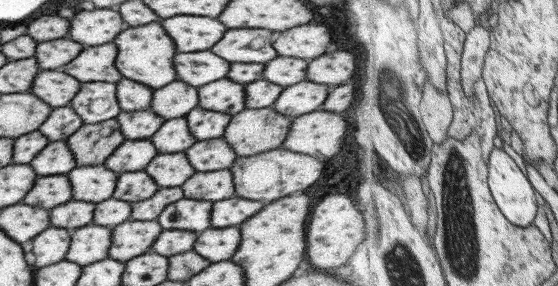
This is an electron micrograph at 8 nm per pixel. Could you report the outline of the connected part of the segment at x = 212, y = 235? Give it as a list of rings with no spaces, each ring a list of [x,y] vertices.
[[[221,228],[221,230],[203,230],[193,250],[207,258],[209,262],[221,262],[229,260],[239,244],[239,230],[237,228]]]

